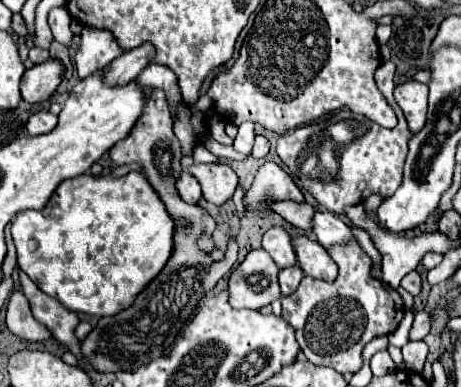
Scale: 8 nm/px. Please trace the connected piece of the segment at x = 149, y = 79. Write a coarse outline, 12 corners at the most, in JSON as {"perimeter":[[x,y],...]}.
{"perimeter":[[163,64],[139,74],[143,86],[161,88],[169,106],[181,102],[177,76]]}

